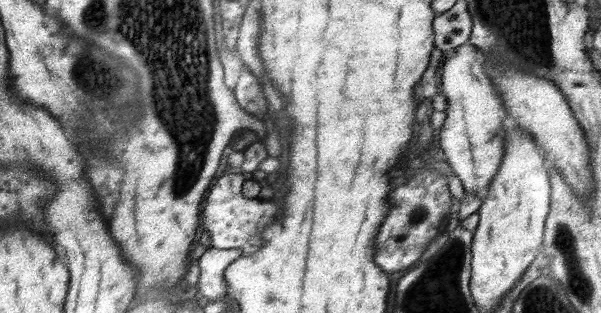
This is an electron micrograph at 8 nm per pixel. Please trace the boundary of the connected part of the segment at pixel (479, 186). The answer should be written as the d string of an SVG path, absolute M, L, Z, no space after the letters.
M466 43L456 47L454 55L442 62L441 93L448 100L448 107L444 109L446 119L441 127L440 149L444 151L446 161L460 178L465 192L485 193L488 184L500 169L504 156L505 131L502 125L508 111L500 93L488 77L474 45Z

